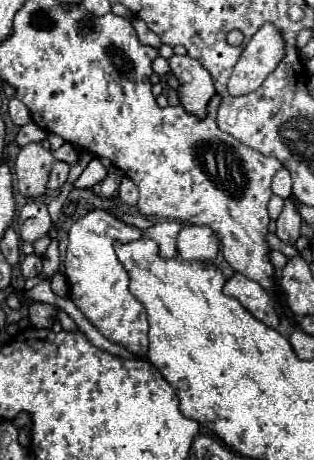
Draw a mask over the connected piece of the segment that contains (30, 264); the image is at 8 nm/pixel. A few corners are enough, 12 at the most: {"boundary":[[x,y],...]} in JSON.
{"boundary":[[26,255],[20,263],[24,279],[42,273],[42,259]]}

